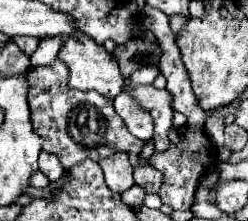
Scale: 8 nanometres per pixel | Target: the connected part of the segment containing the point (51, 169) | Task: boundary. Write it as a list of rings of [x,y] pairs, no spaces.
[[[41,152],[41,156],[39,156],[39,170],[41,170],[51,182],[59,180],[59,178],[65,174],[63,168],[61,168],[61,164],[59,164],[59,160],[57,160],[57,156],[47,154],[47,152]]]

